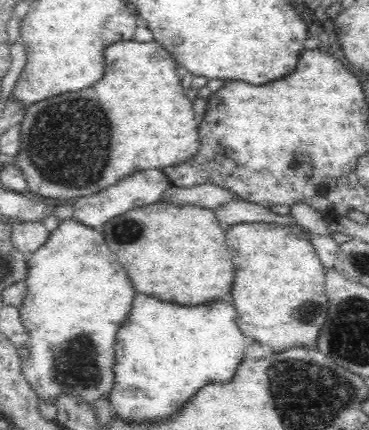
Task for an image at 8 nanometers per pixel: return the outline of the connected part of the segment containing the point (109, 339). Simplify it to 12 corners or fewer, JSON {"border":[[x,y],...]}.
{"border":[[102,230],[27,258],[21,373],[96,409],[136,291]]}

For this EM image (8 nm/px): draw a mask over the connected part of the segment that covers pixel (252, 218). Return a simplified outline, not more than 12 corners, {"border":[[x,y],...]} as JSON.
{"border":[[239,199],[218,205],[214,217],[225,228],[242,223],[295,224],[290,214]]}

